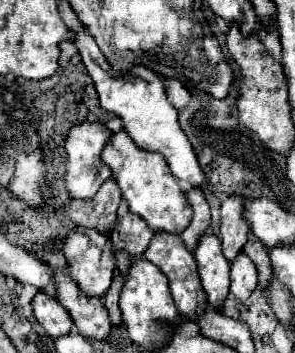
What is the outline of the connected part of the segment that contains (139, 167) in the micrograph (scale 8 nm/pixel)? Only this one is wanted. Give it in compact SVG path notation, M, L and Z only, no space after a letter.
M115 133L111 143L105 147L101 155L103 163L111 167L113 177L119 181L123 191L123 199L129 203L129 209L143 217L143 221L153 231L167 231L167 233L181 233L187 229L193 217L193 209L179 187L177 179L171 175L167 161L159 153L143 151L135 145L135 141L127 133Z

